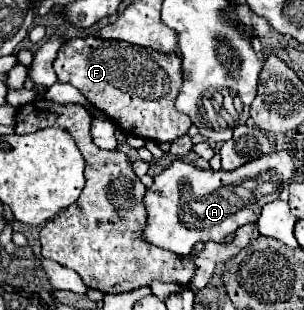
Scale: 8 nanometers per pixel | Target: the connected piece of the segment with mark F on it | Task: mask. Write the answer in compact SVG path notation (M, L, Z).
M86 37L86 39L72 39L70 41L70 53L66 53L68 45L62 45L58 49L58 57L54 61L58 81L60 83L70 83L76 89L82 91L82 95L102 113L106 113L112 121L116 121L116 127L128 135L136 135L142 139L152 139L152 141L174 141L182 135L188 133L192 127L190 117L180 113L174 107L174 101L178 97L180 85L182 85L182 65L180 57L176 53L158 53L148 47L136 47L126 41L104 41L96 37Z

